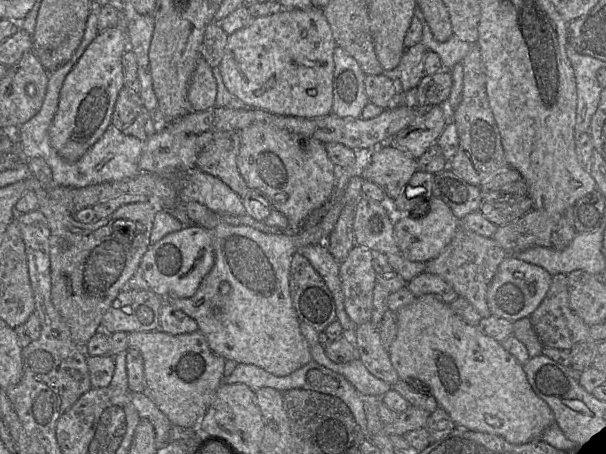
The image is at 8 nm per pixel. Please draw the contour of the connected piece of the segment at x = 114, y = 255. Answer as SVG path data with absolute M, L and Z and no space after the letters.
M30 176L24 180L28 189L33 190L39 198L39 210L45 215L49 229L49 256L51 274L51 300L56 310L70 329L76 345L84 349L91 337L101 330L101 321L105 312L121 292L122 286L139 268L141 259L150 243L150 232L158 204L154 201L123 204L107 217L83 223L64 207L60 206L47 194L47 188L36 178Z

